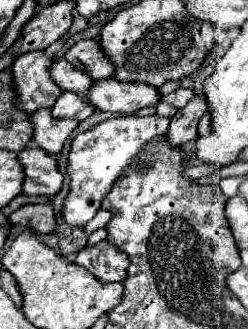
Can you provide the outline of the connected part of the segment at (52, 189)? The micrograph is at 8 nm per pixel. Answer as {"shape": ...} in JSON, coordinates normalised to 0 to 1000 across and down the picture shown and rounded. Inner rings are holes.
{"shape":[[[101,450],[69,468],[101,511],[93,584],[101,596],[222,596],[246,578],[254,535],[230,517],[230,492],[165,450]]]}

